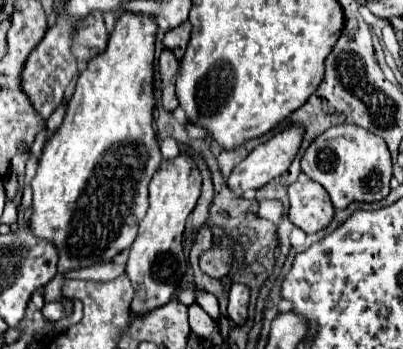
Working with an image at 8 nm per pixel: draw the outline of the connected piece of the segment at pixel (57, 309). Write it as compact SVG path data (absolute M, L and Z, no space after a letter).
M60 302L46 303L41 311L49 322L55 322L65 317L64 307Z

